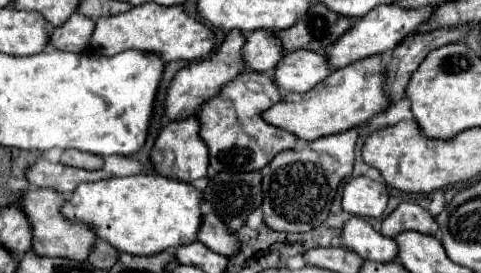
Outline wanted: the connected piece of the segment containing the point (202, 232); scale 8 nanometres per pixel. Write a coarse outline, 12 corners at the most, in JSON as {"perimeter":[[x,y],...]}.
{"perimeter":[[215,213],[203,215],[197,239],[211,251],[233,255],[239,241]]}

